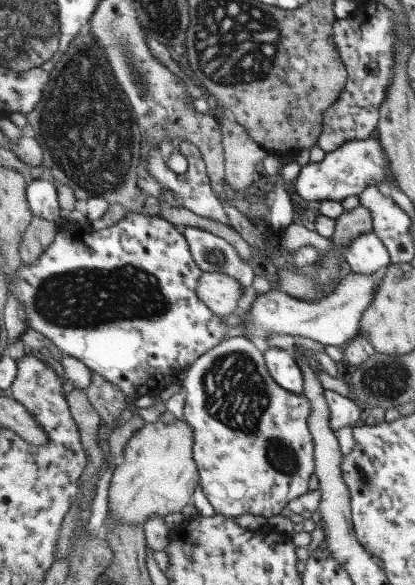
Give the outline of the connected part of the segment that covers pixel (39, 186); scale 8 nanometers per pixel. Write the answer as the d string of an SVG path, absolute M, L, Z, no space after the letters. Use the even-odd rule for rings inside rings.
M40 178L32 180L29 183L28 195L34 216L57 222L63 220L64 211L60 209L58 191L56 191L54 183Z

